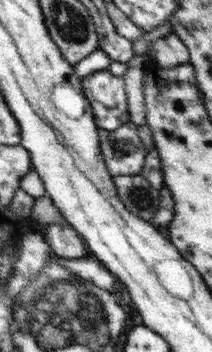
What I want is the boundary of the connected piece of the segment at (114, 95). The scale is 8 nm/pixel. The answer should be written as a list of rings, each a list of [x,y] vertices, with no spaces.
[[[102,70],[85,77],[83,84],[101,128],[116,131],[133,121],[125,76]]]

